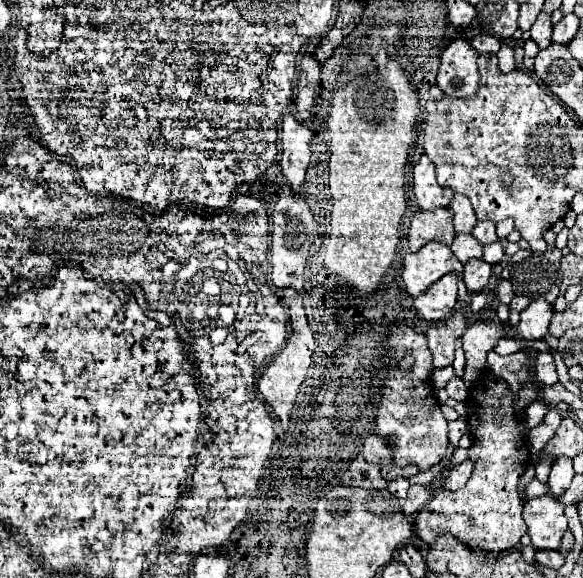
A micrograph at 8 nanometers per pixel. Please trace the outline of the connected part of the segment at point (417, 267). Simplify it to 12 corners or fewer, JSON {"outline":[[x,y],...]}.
{"outline":[[441,242],[407,254],[401,278],[417,298],[461,262]]}

